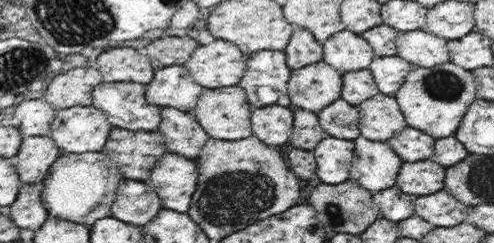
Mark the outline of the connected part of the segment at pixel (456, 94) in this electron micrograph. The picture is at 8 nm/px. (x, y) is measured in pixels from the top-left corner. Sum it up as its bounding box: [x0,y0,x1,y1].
[394,61,477,139]

